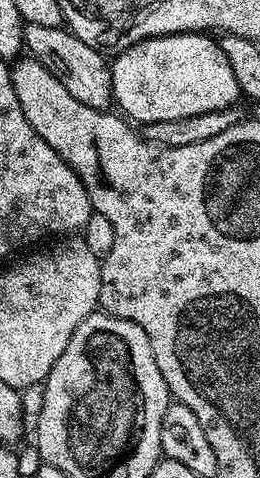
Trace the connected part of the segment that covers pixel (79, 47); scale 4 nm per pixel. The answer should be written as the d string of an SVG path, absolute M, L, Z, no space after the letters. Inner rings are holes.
M26 24L24 48L33 59L39 60L53 76L60 78L60 82L64 82L64 87L68 90L68 94L72 94L72 98L84 102L84 106L103 110L111 107L114 91L112 90L110 64L108 60L105 60L107 57L99 49L88 46L86 40L74 35L69 28Z

